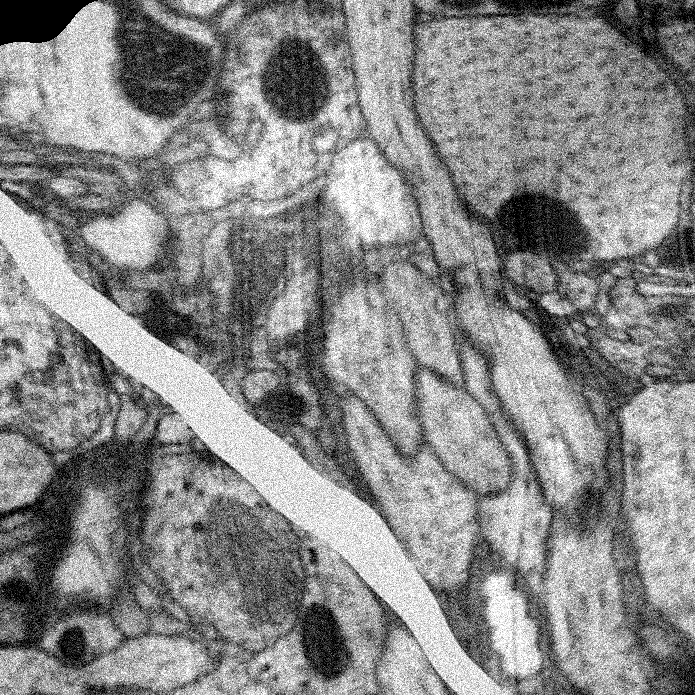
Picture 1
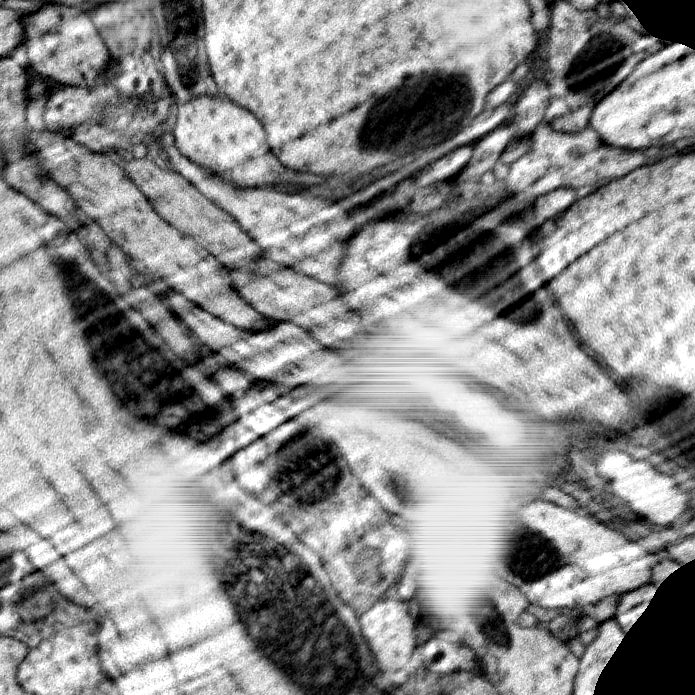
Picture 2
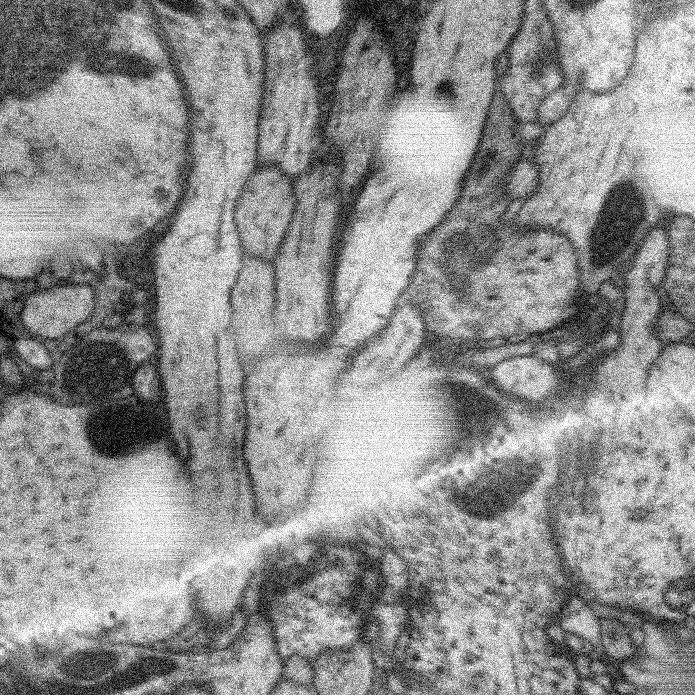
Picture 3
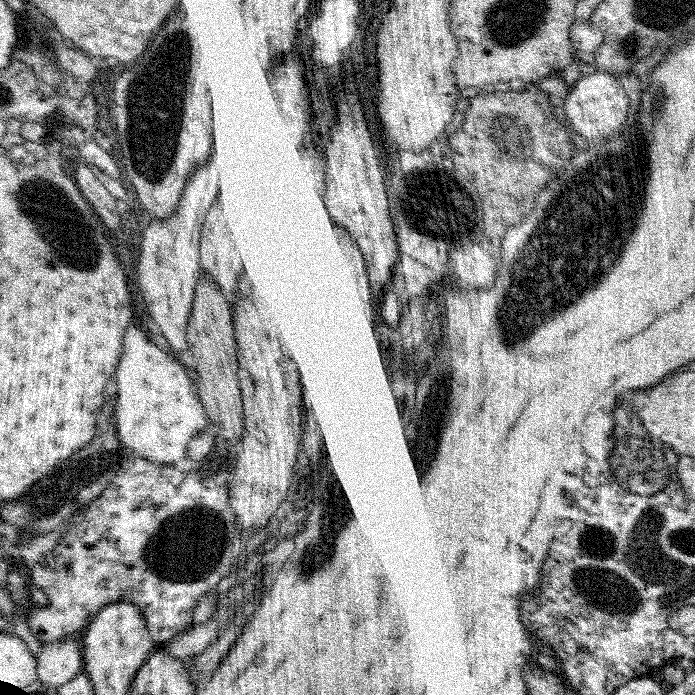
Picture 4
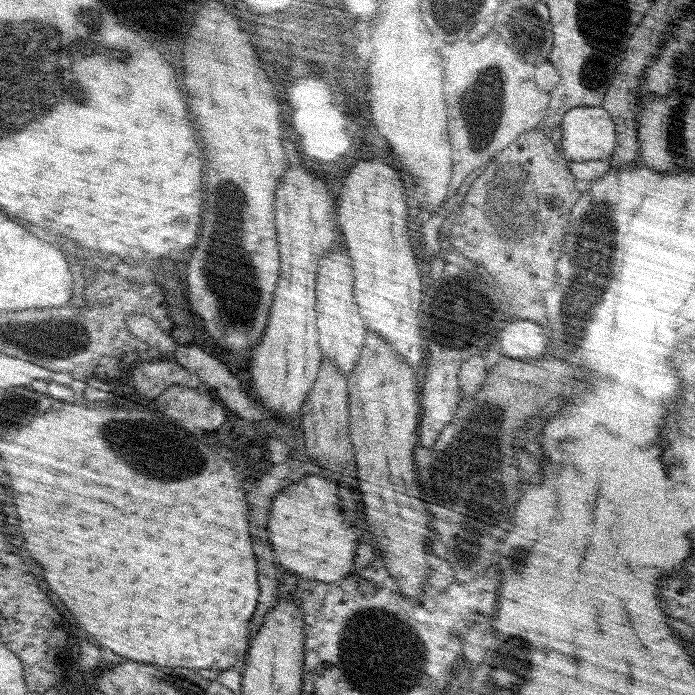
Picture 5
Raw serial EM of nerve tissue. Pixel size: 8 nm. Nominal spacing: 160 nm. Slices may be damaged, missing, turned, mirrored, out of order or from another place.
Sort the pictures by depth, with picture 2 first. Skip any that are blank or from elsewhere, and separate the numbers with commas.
2, 4, 5, 1, 3

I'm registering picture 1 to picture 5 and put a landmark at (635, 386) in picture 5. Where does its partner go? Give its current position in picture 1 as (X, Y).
(93, 395)

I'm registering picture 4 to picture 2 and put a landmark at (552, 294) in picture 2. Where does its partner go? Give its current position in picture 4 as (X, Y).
(149, 45)

